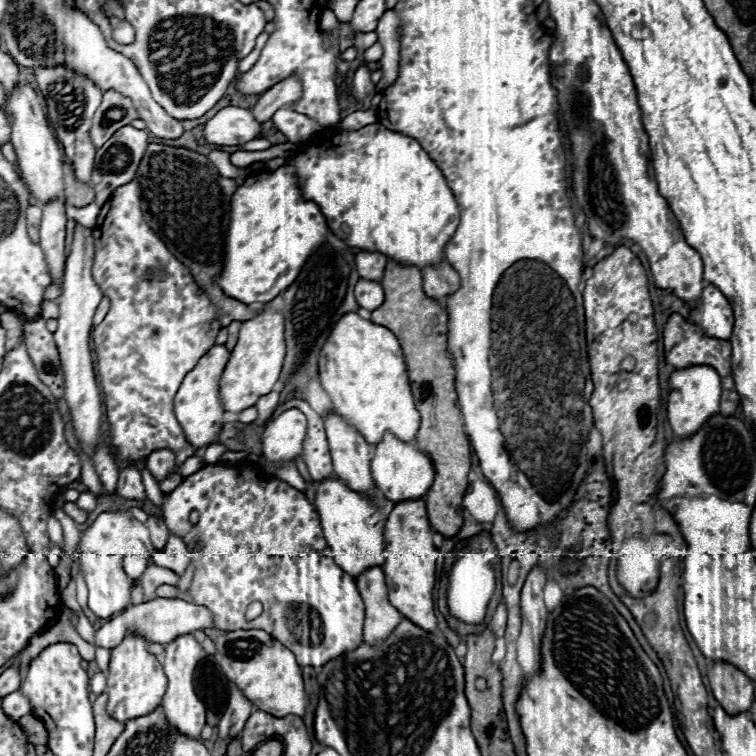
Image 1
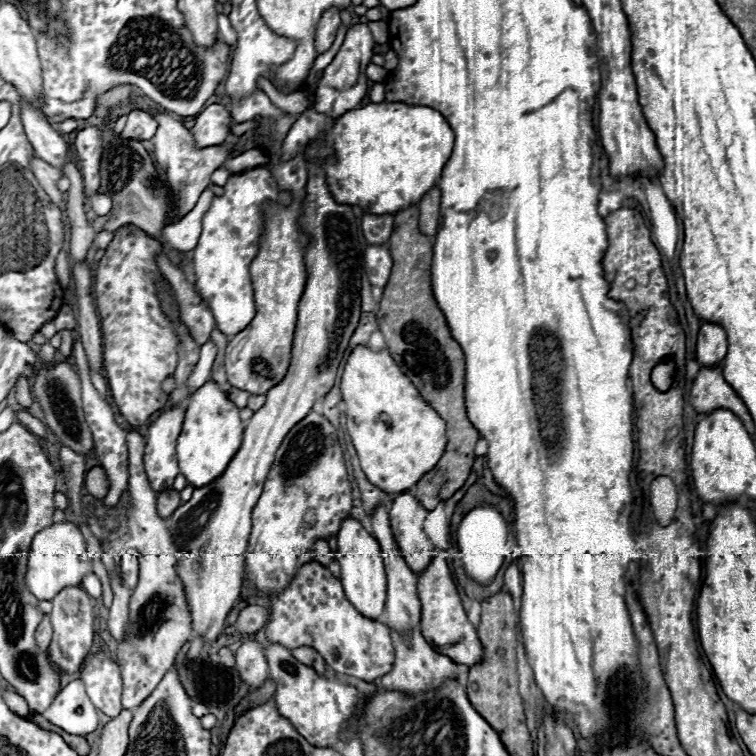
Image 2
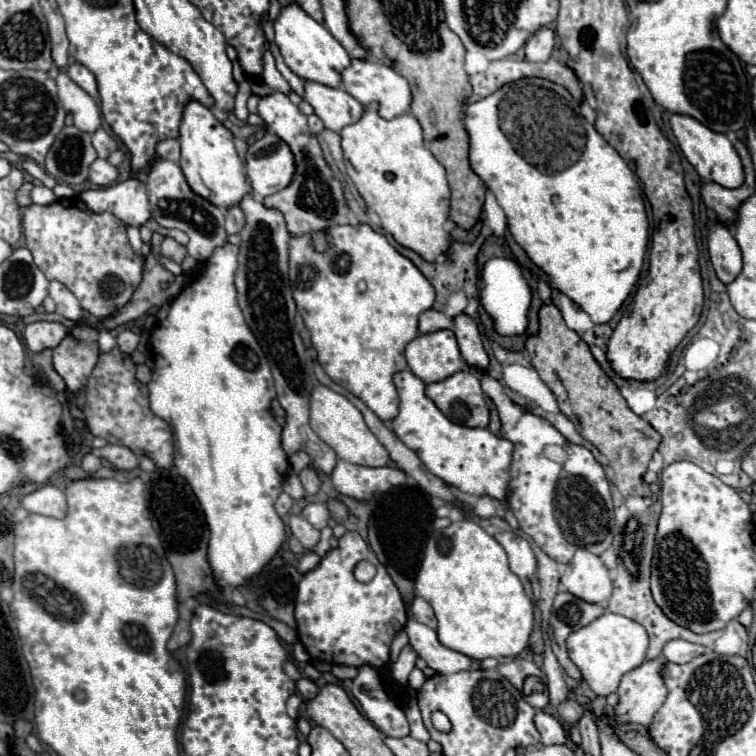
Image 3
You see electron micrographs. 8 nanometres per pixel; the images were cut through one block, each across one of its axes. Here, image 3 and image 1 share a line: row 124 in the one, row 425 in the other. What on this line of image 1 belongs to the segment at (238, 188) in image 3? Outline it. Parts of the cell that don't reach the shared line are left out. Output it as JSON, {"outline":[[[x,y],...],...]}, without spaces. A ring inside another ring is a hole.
{"outline":[[[216,344],[212,350],[208,350],[208,354],[204,354],[204,358],[200,358],[196,368],[186,374],[178,394],[174,398],[176,418],[184,430],[186,440],[196,450],[204,450],[206,446],[210,446],[216,440],[216,436],[222,432],[222,418],[224,418],[226,410],[220,400],[220,378],[224,374],[228,360],[230,360],[230,352],[226,350],[226,346]]]}

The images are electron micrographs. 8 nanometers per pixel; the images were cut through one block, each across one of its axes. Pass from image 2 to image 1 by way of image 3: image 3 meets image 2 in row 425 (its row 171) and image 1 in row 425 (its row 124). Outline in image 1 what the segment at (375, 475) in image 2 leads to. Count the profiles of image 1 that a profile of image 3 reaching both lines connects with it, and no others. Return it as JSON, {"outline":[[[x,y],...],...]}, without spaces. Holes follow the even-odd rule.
{"outline":[[[344,314],[334,326],[332,334],[328,336],[328,342],[320,352],[318,368],[322,388],[330,394],[334,412],[340,414],[354,430],[358,430],[370,446],[380,444],[386,432],[398,436],[402,442],[412,442],[416,438],[416,432],[420,428],[420,414],[414,408],[400,342],[388,328],[372,324],[370,320],[362,320],[358,314]]]}

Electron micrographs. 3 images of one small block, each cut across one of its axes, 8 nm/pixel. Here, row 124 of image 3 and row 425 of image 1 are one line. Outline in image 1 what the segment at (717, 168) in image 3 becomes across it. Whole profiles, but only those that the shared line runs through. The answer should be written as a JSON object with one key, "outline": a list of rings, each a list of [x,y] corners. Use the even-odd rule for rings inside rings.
{"outline":[[[690,366],[674,370],[670,376],[668,394],[668,420],[678,438],[694,436],[714,414],[720,414],[720,376],[710,366]]]}

